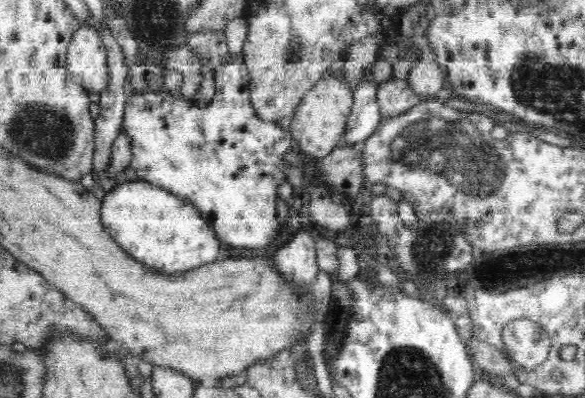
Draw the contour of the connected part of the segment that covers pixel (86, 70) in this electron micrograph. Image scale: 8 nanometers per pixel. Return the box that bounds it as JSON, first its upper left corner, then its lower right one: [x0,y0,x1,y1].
[65,27,109,94]

